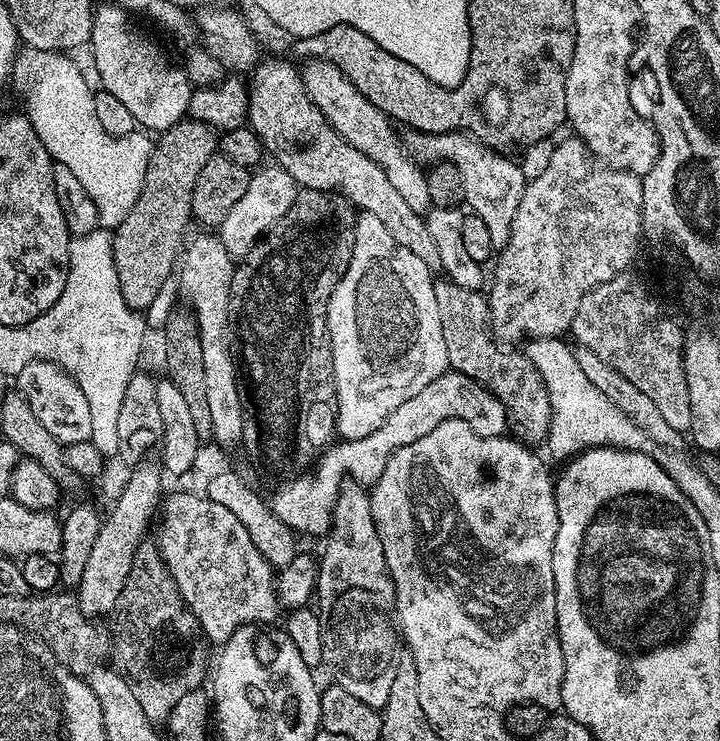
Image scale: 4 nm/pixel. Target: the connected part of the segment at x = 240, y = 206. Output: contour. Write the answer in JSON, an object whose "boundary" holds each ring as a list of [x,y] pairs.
{"boundary":[[[261,167],[249,175],[246,194],[242,194],[238,202],[234,202],[230,214],[226,214],[226,218],[220,224],[218,229],[220,241],[234,258],[247,256],[249,250],[260,241],[261,236],[265,236],[282,219],[286,210],[290,210],[290,206],[296,200],[298,185],[294,178],[284,168],[271,167]]]}

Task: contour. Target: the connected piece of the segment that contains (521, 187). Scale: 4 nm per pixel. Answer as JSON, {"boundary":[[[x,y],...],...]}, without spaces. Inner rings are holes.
{"boundary":[[[412,130],[405,135],[404,144],[413,159],[423,165],[450,163],[458,166],[463,172],[465,205],[470,206],[469,209],[489,227],[494,249],[504,248],[527,184],[519,163],[482,140],[480,142],[462,132],[424,133]]]}

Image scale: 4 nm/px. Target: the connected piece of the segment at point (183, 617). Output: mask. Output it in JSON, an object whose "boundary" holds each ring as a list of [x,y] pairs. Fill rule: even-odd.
{"boundary":[[[145,538],[133,554],[130,574],[126,574],[126,586],[122,586],[122,594],[118,594],[111,620],[111,667],[120,673],[126,686],[130,686],[146,718],[154,725],[163,725],[174,706],[178,706],[186,694],[197,691],[203,680],[205,683],[210,672],[210,644],[168,573],[155,539]],[[160,640],[176,640],[176,664],[168,661]]]}

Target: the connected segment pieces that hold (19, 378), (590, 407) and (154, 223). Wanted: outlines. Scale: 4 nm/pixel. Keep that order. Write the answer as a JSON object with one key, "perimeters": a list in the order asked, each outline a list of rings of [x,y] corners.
{"perimeters":[[[[35,360],[16,375],[14,384],[24,395],[30,410],[34,412],[34,418],[42,422],[43,428],[59,444],[67,446],[90,440],[90,402],[86,402],[86,394],[82,394],[74,377],[69,376],[63,368],[51,364],[49,360]]],[[[558,336],[528,340],[522,351],[525,358],[542,374],[542,382],[546,386],[546,394],[552,407],[552,421],[548,427],[546,447],[547,455],[559,462],[567,462],[574,456],[587,452],[590,448],[630,448],[640,450],[645,447],[646,437],[590,378],[578,366],[575,351],[564,345],[565,341]]],[[[185,118],[159,133],[153,143],[150,162],[146,166],[146,178],[142,182],[142,190],[138,194],[138,202],[130,206],[130,214],[122,218],[122,222],[112,232],[112,253],[114,266],[118,270],[118,286],[122,290],[122,298],[131,308],[145,310],[160,296],[168,275],[173,275],[185,247],[184,235],[188,232],[188,224],[193,223],[192,203],[194,202],[194,182],[198,182],[198,174],[202,174],[202,166],[218,152],[217,133],[208,124]]]]}

